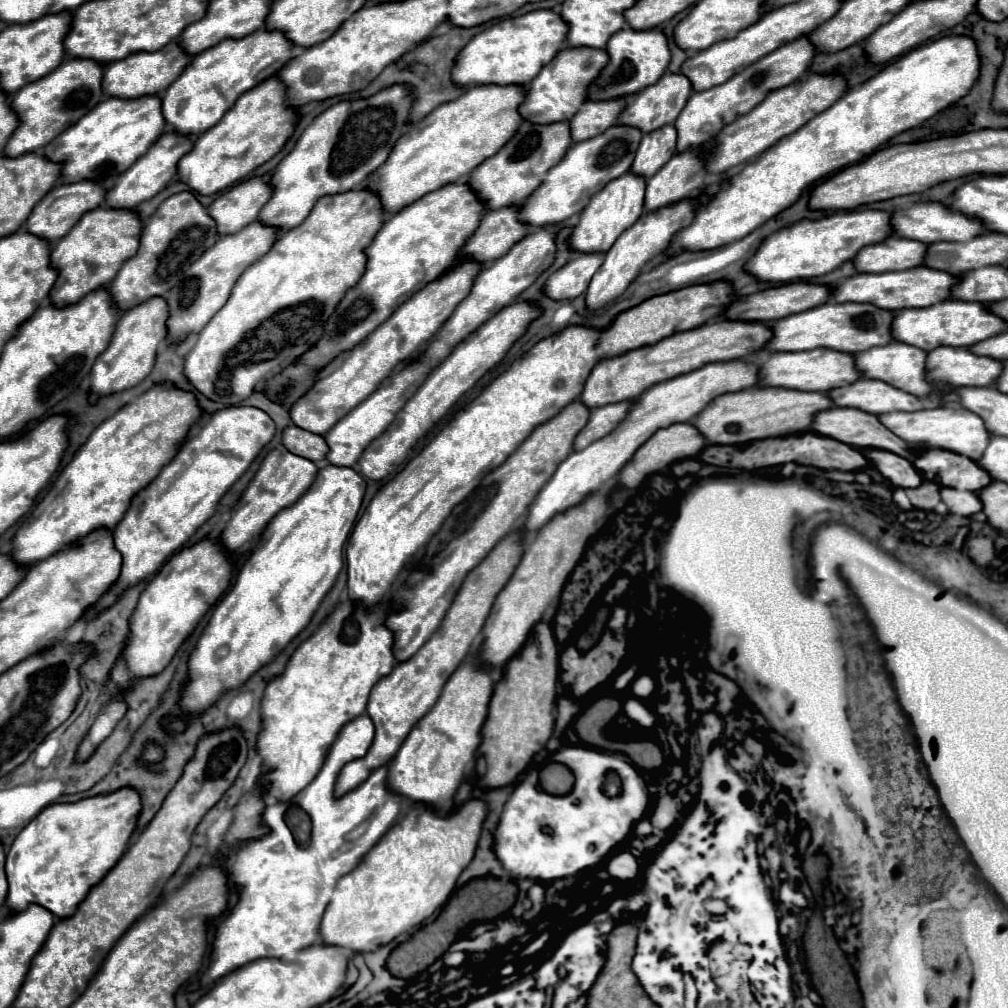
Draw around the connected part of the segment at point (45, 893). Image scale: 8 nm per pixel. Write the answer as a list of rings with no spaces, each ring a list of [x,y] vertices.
[[[121,787],[113,793],[95,795],[81,799],[77,803],[55,803],[45,807],[13,841],[7,853],[7,905],[11,911],[23,911],[31,903],[47,907],[57,917],[67,917],[75,913],[75,907],[87,897],[91,887],[95,887],[103,875],[121,859],[131,835],[137,827],[137,817],[141,811],[141,791],[133,787]]]

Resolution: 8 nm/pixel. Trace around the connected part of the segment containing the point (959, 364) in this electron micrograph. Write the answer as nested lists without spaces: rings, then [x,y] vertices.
[[[937,347],[927,355],[927,377],[951,387],[991,387],[1003,371],[1003,361],[975,355],[967,347]]]

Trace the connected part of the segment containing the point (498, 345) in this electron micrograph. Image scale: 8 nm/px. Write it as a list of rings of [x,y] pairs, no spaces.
[[[515,301],[503,307],[503,311],[493,315],[487,323],[483,323],[479,331],[473,331],[467,339],[463,339],[463,343],[459,343],[455,351],[451,351],[451,355],[427,375],[423,387],[419,387],[419,391],[405,403],[399,415],[395,415],[387,431],[379,435],[375,441],[371,441],[371,445],[363,451],[359,459],[361,475],[367,479],[385,479],[387,475],[397,473],[401,463],[405,463],[407,459],[407,451],[449,411],[449,407],[463,393],[467,393],[491,367],[495,367],[505,357],[511,345],[519,341],[529,329],[529,325],[539,317],[541,317],[539,305],[531,301]]]

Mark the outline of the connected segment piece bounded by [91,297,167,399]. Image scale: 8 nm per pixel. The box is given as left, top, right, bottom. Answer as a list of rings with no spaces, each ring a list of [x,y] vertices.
[[[151,297],[139,307],[125,311],[117,323],[109,347],[99,355],[91,369],[91,391],[93,391],[91,399],[129,389],[143,381],[151,373],[157,357],[157,347],[165,337],[167,337],[167,301],[163,297]]]

